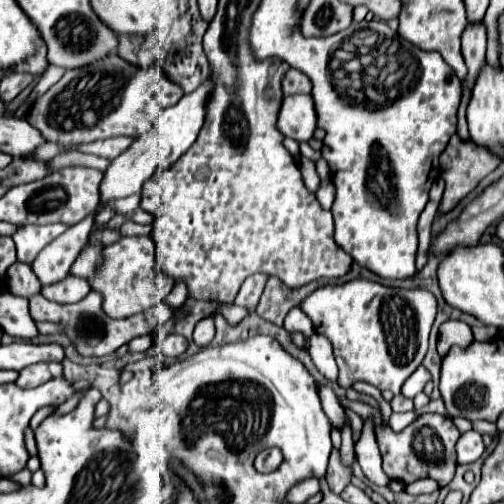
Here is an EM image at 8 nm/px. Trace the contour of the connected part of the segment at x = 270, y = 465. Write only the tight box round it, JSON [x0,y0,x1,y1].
[255,457,283,473]

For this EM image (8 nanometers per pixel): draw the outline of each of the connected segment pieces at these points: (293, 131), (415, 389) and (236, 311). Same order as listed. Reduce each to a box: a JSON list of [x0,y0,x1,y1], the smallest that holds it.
[[279,95,317,141],[401,365,431,397],[218,304,249,323]]

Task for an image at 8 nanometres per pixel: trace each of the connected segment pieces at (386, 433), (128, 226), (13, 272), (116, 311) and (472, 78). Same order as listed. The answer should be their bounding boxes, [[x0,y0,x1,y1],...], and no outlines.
[[349,401,461,487],[119,221,153,235],[7,261,41,297],[91,237,173,317],[463,25,487,93]]

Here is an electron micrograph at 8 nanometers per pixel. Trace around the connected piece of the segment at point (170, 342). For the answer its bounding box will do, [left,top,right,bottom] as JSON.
[161,335,189,357]

